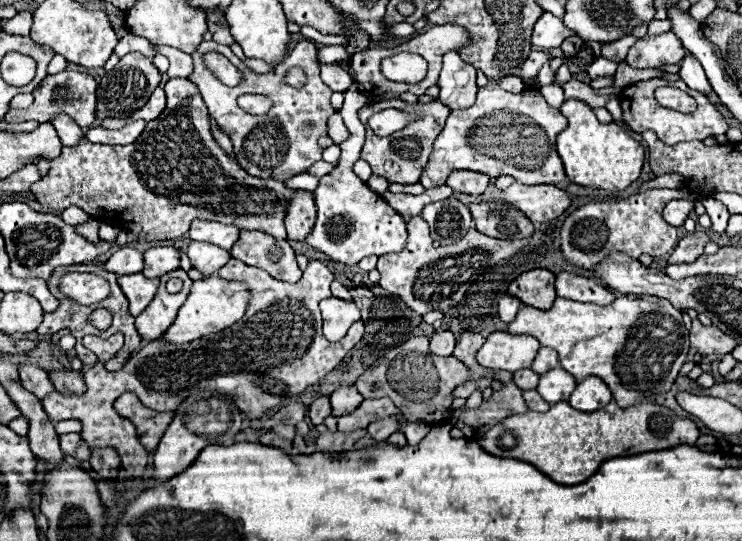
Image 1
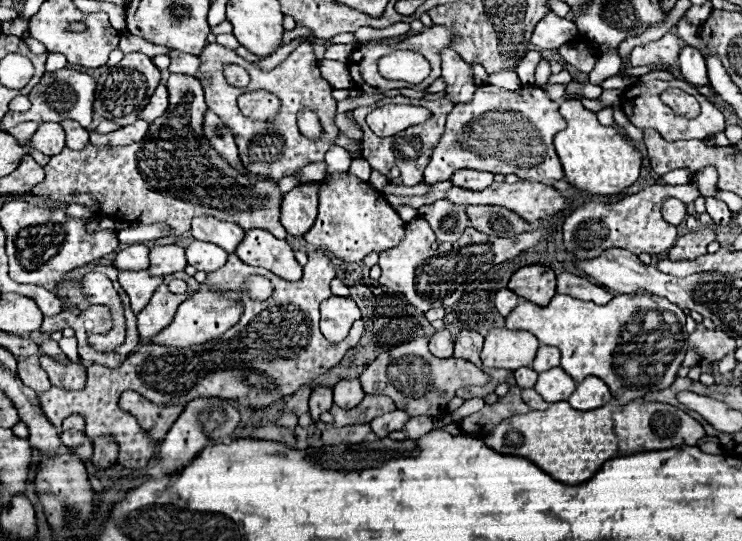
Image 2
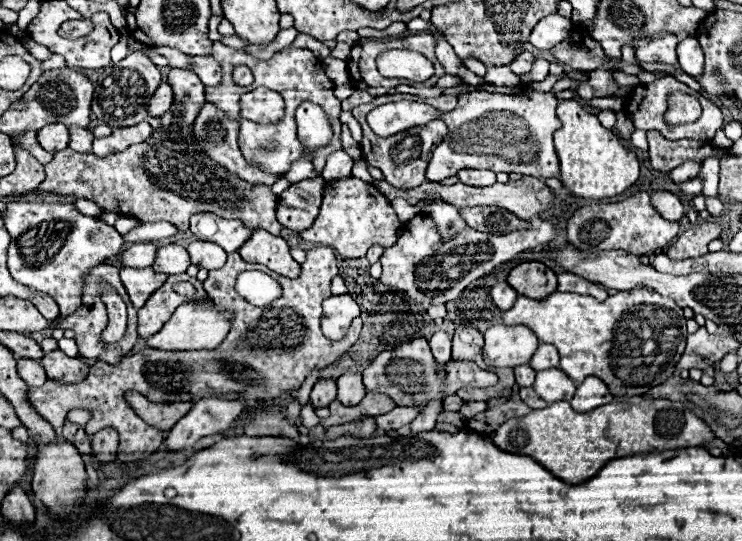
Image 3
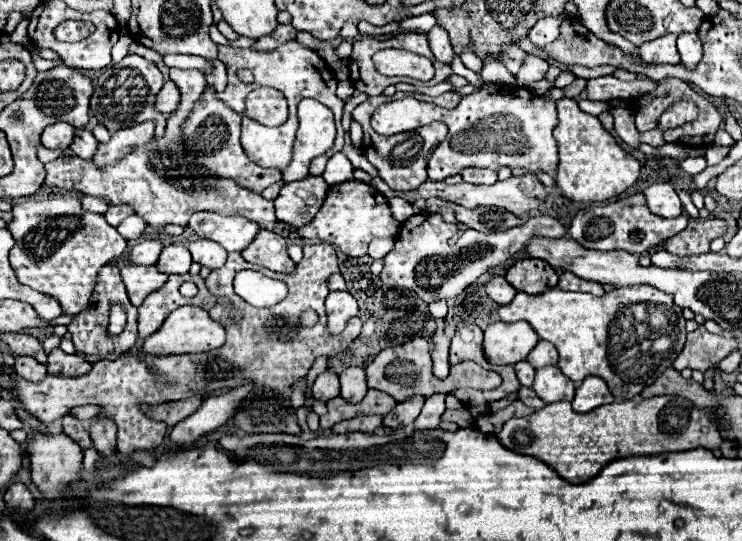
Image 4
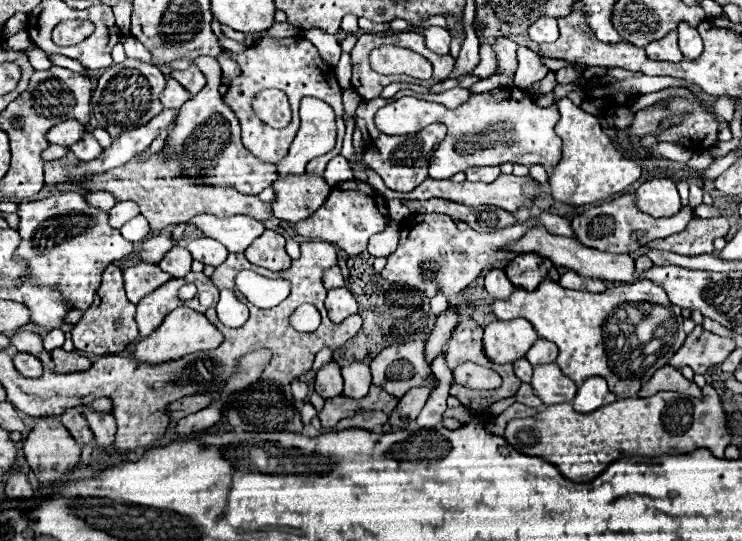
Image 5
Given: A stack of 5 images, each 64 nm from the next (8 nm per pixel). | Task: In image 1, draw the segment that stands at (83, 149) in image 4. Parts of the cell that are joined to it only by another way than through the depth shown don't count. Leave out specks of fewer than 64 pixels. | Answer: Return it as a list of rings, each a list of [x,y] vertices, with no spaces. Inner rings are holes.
[[[54,116],[50,120],[50,124],[56,128],[56,132],[58,132],[64,146],[74,146],[84,136],[82,128],[70,116]]]

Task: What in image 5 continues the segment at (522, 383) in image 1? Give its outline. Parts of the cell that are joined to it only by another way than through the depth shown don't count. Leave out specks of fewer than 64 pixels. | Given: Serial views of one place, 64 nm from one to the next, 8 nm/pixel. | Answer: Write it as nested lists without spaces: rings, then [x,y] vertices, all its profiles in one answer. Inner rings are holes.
[[[516,360],[514,362],[514,372],[522,382],[532,382],[532,364],[528,364],[528,360]]]

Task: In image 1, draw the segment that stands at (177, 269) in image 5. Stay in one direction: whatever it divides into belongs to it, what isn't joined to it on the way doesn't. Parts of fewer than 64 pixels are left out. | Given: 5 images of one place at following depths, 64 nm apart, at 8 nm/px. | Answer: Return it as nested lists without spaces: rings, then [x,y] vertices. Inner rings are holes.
[[[154,246],[144,252],[142,274],[148,278],[160,278],[162,274],[180,268],[180,250],[172,246]]]

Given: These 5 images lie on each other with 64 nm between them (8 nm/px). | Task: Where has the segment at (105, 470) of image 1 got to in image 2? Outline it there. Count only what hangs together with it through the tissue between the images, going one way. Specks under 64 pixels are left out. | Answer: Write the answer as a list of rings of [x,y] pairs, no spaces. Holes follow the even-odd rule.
[[[96,438],[94,440],[94,454],[92,454],[92,464],[100,470],[110,468],[110,464],[116,464],[118,460],[118,446],[110,438]]]

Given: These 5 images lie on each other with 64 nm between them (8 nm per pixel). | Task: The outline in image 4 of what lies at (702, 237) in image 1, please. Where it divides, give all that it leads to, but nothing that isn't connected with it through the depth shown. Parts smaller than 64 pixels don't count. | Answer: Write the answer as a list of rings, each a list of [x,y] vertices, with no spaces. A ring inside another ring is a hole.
[[[724,220],[690,222],[690,226],[684,232],[680,232],[678,236],[672,236],[664,242],[664,250],[668,250],[670,254],[676,254],[680,258],[706,254],[706,252],[710,252],[710,242],[724,234],[726,234]]]

